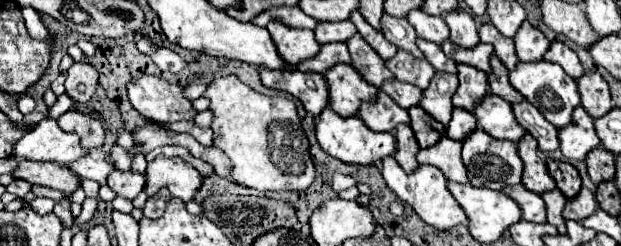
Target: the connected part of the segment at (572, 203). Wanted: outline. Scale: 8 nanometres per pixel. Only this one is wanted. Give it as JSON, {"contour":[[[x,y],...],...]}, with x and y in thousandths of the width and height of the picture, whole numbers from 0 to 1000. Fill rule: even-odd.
{"contour":[[[939,695],[936,728],[939,728],[939,760],[936,760],[932,793],[929,793],[926,809],[916,809],[916,817],[913,817],[913,841],[910,841],[910,858],[907,858],[907,882],[910,882],[910,890],[939,898],[939,890],[945,890],[952,866],[958,866],[958,850],[965,841],[965,833],[961,833],[961,809],[958,809],[958,752],[952,744],[945,695]]]}

